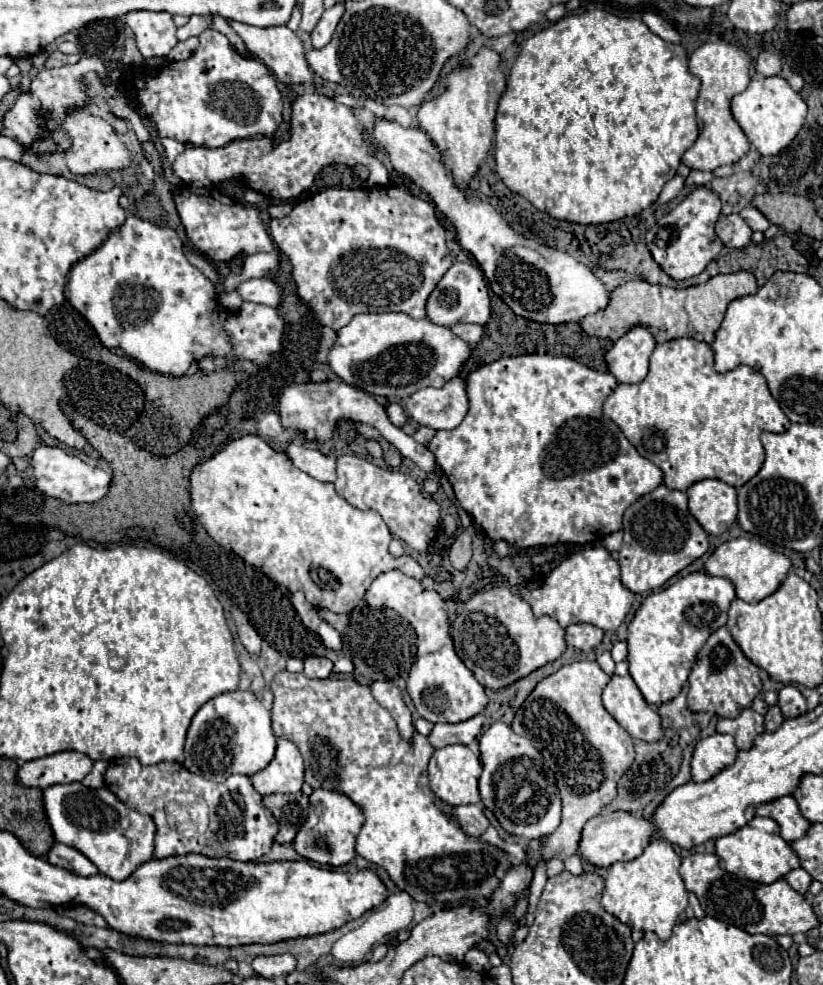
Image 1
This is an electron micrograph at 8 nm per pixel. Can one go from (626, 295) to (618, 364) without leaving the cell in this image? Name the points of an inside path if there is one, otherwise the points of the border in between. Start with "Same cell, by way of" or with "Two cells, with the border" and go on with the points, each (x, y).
Two cells, with the border (611, 343), (619, 340), (621, 336), (627, 334), (635, 326), (645, 326), (645, 328), (648, 328), (651, 334), (653, 334), (656, 343)

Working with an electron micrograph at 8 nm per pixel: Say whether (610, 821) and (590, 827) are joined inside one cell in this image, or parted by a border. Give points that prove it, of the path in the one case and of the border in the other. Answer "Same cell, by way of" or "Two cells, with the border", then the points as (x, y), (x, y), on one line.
Same cell, by way of (600, 820)

